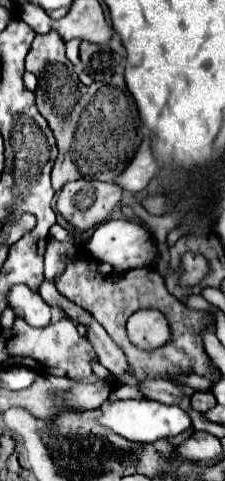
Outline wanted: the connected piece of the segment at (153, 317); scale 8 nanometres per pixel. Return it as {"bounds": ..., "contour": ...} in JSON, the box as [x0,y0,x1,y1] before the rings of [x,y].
{"bounds":[128,310,170,350],"contour":[[[138,310],[128,318],[128,338],[140,350],[158,350],[170,342],[170,326],[156,310]]]}

